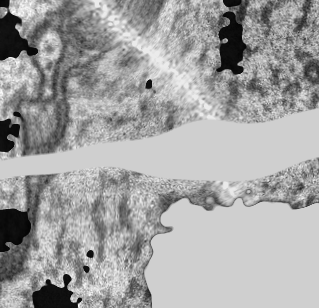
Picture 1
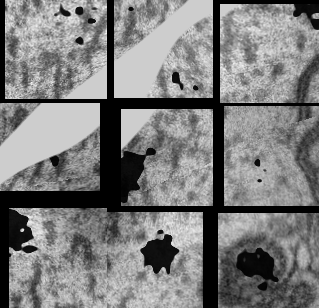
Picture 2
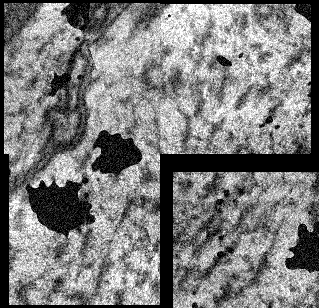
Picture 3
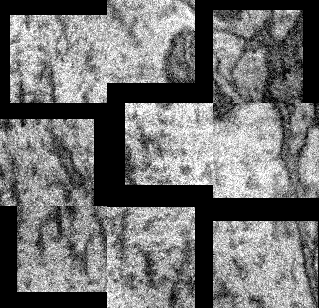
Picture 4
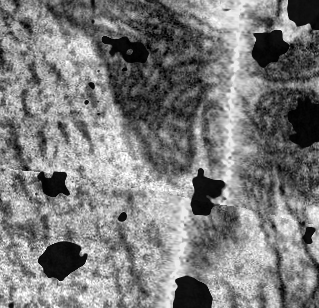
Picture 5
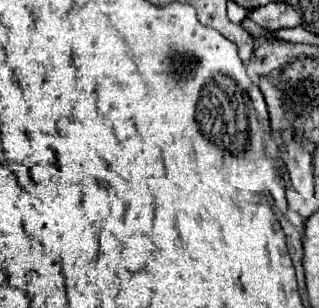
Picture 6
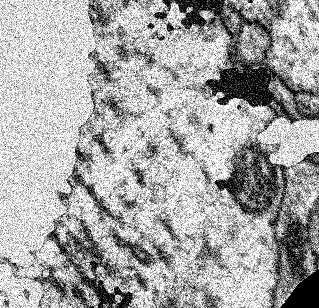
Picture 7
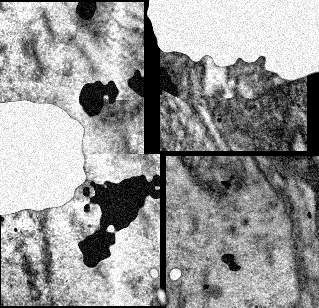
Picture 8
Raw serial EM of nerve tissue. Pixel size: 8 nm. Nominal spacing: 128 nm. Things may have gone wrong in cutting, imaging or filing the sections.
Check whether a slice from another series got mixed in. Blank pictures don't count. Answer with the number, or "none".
none

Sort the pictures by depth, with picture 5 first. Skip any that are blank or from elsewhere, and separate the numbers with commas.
5, 8, 6, 4, 7, 2, 1, 3

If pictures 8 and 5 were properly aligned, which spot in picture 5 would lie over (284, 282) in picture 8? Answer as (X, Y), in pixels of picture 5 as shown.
(270, 279)

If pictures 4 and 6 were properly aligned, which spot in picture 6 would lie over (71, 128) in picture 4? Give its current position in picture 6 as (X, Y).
(105, 117)

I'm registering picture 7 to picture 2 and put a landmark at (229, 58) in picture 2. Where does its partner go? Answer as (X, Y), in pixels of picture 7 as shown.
(135, 29)

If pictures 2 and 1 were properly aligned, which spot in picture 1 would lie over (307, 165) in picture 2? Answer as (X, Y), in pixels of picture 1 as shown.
(54, 118)

